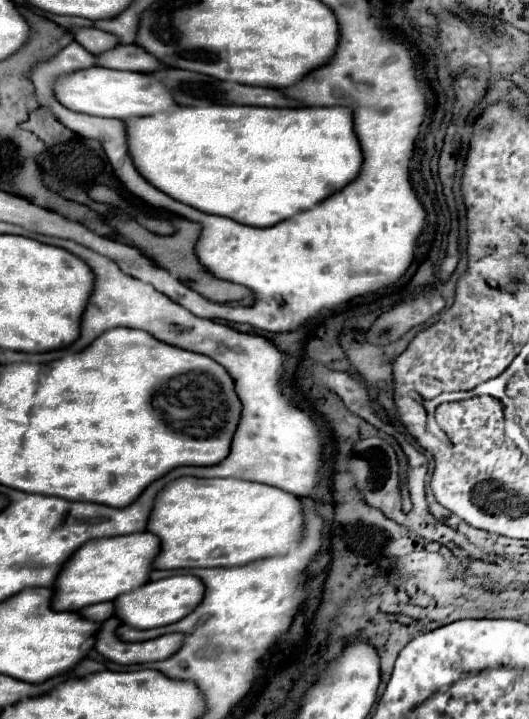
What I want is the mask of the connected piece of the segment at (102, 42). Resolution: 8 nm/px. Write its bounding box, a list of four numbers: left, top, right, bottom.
[73,28,119,54]

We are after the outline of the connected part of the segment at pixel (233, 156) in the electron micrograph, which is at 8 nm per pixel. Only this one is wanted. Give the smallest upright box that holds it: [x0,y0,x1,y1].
[127,106,363,226]

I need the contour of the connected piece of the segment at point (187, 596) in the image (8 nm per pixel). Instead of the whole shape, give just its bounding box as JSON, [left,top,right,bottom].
[113,574,205,628]

